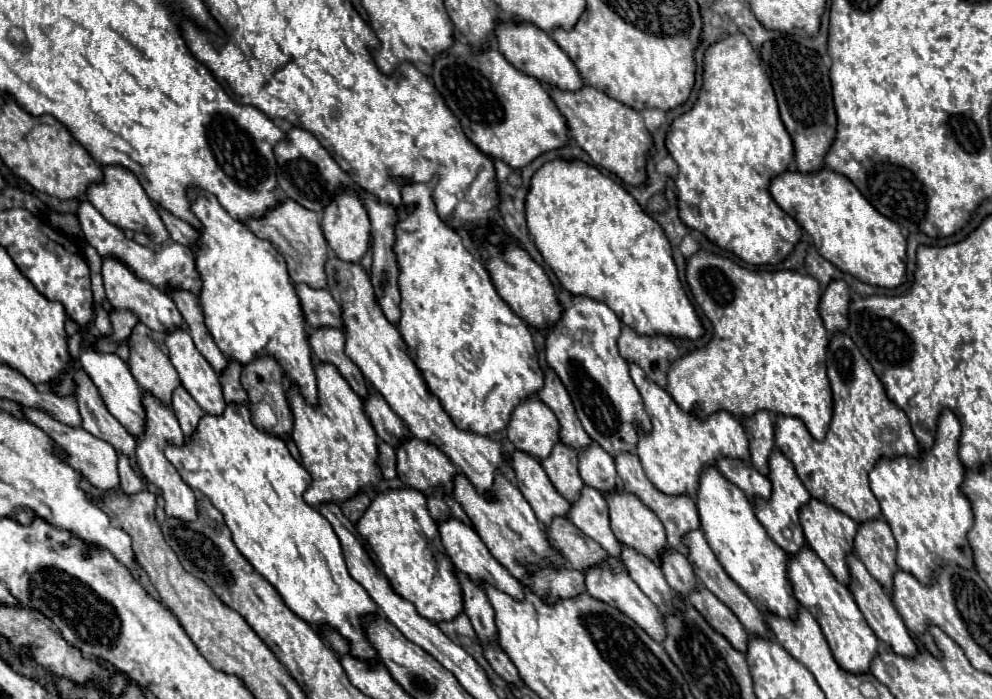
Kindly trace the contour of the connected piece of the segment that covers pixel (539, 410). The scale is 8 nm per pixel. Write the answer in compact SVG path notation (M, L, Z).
M527 397L511 413L507 437L515 449L543 459L559 441L559 423L547 405L537 397Z

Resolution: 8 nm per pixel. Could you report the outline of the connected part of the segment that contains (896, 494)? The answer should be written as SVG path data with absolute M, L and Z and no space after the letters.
M941 409L941 415L937 419L937 431L935 441L931 449L919 451L919 457L911 455L897 455L897 457L881 457L873 471L869 473L869 485L873 495L877 497L881 505L881 515L889 523L893 537L897 541L897 565L899 569L915 575L923 583L931 583L931 571L935 567L941 567L943 563L957 563L965 569L973 569L973 557L971 549L967 545L967 531L973 525L973 513L971 503L961 495L959 485L963 483L965 467L957 457L957 439L961 433L959 419L951 409Z

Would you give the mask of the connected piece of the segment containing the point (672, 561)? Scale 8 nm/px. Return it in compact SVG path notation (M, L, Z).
M665 547L659 555L661 559L661 565L659 569L663 571L667 583L671 585L671 589L675 589L677 593L681 595L689 595L693 591L693 587L697 585L697 577L687 561L685 555L681 555L677 549L671 549L671 547Z

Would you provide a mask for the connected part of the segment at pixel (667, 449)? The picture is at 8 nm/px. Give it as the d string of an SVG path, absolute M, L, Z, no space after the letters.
M629 363L629 369L631 369L631 379L641 393L645 411L653 425L649 433L639 433L637 455L643 463L649 481L659 491L667 495L679 495L679 493L693 495L697 491L697 477L703 465L715 463L715 459L721 455L749 459L747 435L741 423L729 411L721 409L707 415L705 419L699 419L695 413L683 411L665 389L661 389L655 381L647 377L647 373L639 365Z

